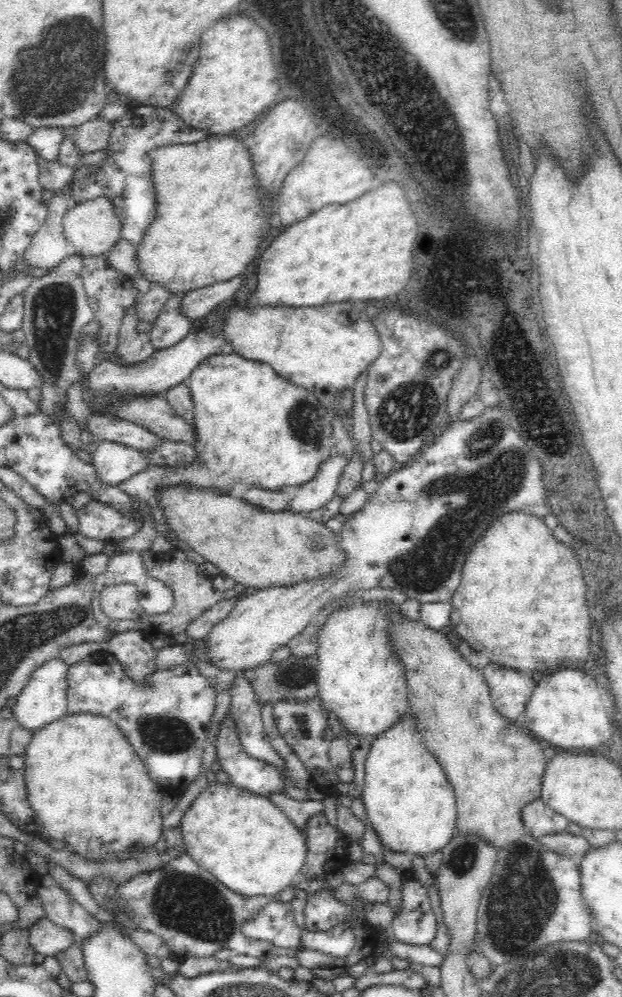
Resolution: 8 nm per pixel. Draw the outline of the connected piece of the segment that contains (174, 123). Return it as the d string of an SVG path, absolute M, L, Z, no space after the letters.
M135 105L135 106L129 106L127 113L123 116L118 118L118 120L112 122L112 130L110 130L110 140L108 143L108 146L106 146L106 152L108 152L108 156L100 163L96 165L96 168L94 168L95 172L94 174L88 174L86 178L78 178L76 182L74 182L74 185L72 186L72 199L74 203L81 203L84 202L87 198L94 198L98 196L105 196L110 202L113 204L114 212L117 213L118 218L121 222L121 238L124 240L127 240L130 244L133 244L135 247L138 246L142 242L142 239L144 238L144 232L146 232L146 228L150 226L150 223L154 219L154 216L156 215L156 191L154 188L154 183L152 180L152 165L150 165L150 157L149 152L152 149L160 148L160 146L170 146L170 144L194 144L197 142L200 142L201 140L204 140L206 137L209 137L210 135L208 132L204 132L198 129L193 129L188 126L186 126L186 123L174 112L171 110L170 107L162 107L162 108L154 108L148 105Z

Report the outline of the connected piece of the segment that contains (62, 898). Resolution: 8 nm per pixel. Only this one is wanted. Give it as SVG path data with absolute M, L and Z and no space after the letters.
M41 876L37 893L42 901L45 918L58 927L70 930L76 943L82 943L82 940L102 928L102 923L88 915L82 905L74 901L52 876Z

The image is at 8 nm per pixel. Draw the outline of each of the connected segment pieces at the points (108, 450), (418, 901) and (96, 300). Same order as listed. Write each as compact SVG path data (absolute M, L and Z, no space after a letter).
M106 440L98 442L98 449L91 456L98 479L115 487L152 465L140 451Z
M403 876L402 908L392 922L393 938L413 945L434 943L436 916L427 888L416 877Z
M104 254L88 258L81 269L80 276L89 306L94 314L94 321L100 324L100 330L96 334L97 344L107 355L112 355L118 347L123 316L130 306L135 305L139 294L132 281L125 274L109 267Z

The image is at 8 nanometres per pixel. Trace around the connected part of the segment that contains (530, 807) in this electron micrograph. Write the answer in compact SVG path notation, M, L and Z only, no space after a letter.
M541 798L526 804L521 816L525 832L535 836L536 839L546 836L546 834L568 831L570 823L566 817L544 804Z

